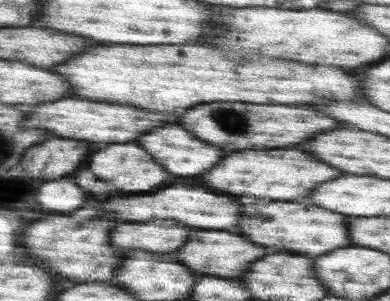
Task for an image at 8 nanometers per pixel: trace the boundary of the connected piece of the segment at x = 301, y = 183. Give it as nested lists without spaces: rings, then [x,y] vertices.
[[[295,145],[295,163],[293,163],[293,147],[283,147],[283,149],[265,149],[265,151],[243,151],[243,153],[233,153],[227,155],[217,169],[207,173],[203,177],[203,183],[207,187],[217,187],[219,191],[235,193],[235,195],[257,195],[257,197],[269,197],[275,201],[295,201],[299,197],[309,197],[321,183],[333,181],[337,177],[343,177],[345,173],[341,169],[335,169],[311,153],[301,151],[301,145]]]

